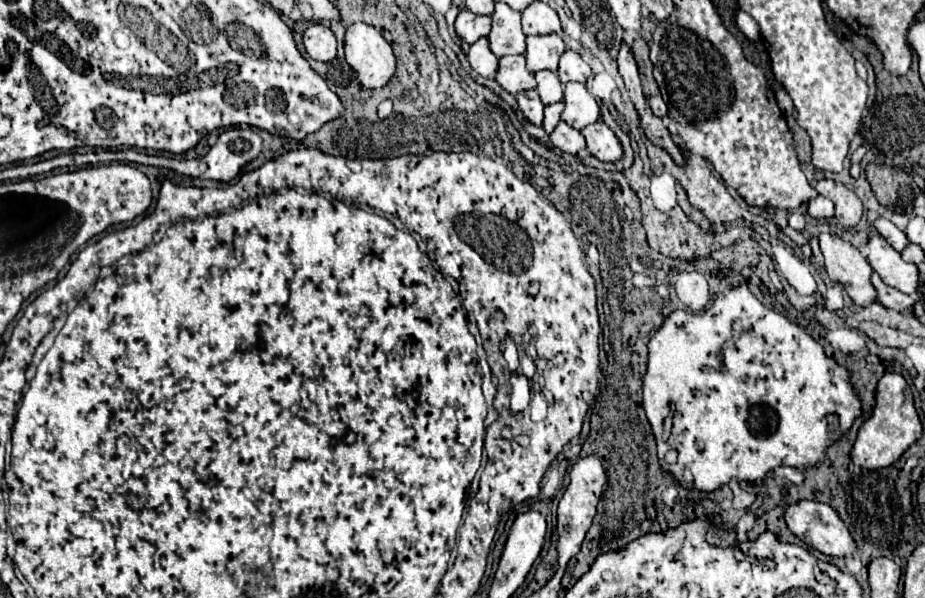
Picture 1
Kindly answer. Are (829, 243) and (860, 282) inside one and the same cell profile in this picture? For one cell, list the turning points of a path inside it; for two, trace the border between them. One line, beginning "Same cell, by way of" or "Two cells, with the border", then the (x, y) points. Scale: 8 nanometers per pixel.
Same cell, by way of (844, 262)

